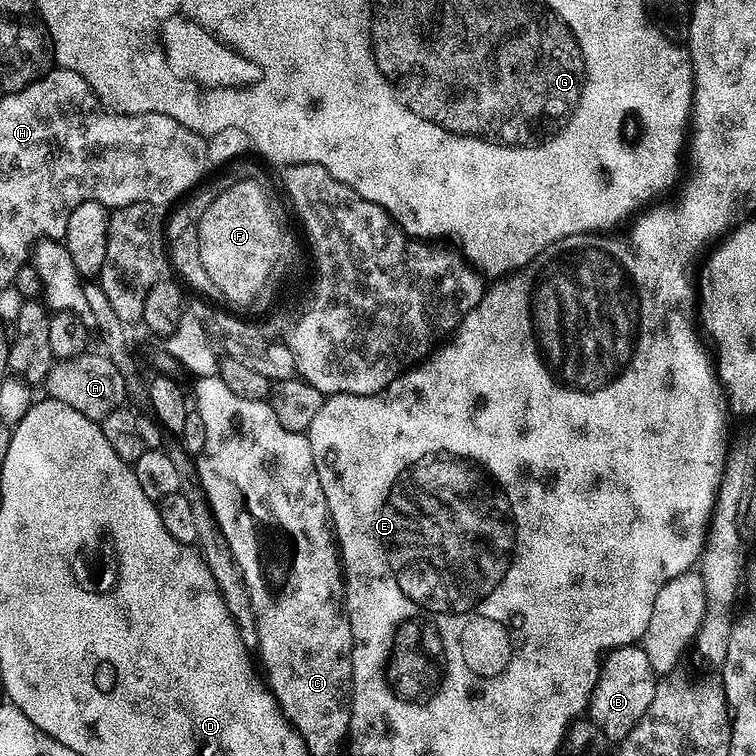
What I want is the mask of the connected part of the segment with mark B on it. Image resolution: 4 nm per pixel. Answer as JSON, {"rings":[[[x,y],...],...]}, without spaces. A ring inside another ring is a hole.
{"rings":[[[627,644],[621,648],[614,648],[603,657],[598,682],[594,686],[592,697],[588,699],[587,715],[609,741],[624,740],[630,734],[630,730],[638,726],[642,714],[650,710],[657,683],[658,674],[650,666],[650,658],[646,658],[643,647]]]}

